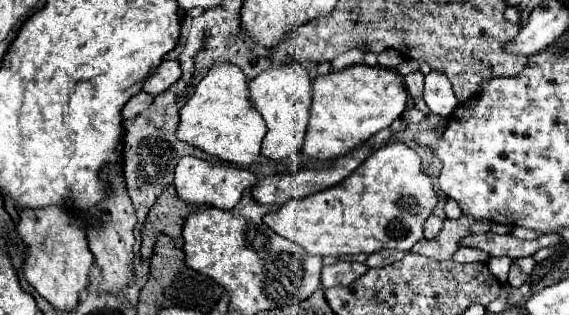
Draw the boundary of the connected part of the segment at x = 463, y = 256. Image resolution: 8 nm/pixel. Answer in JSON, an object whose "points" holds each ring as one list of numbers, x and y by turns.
{"points":[[459,248,453,254,453,262,461,262,461,264,467,264,467,262,487,262,487,260,489,260,489,254,485,254,481,250,475,250,475,248]]}

